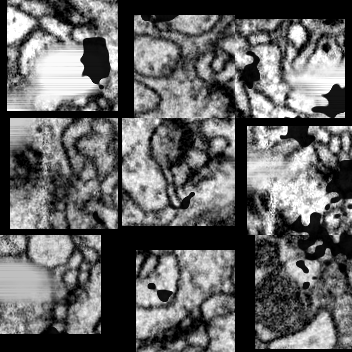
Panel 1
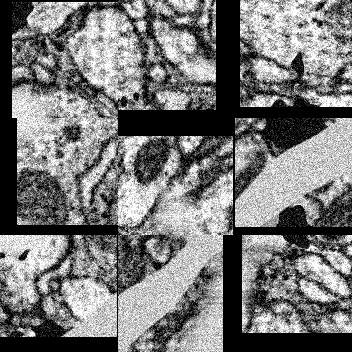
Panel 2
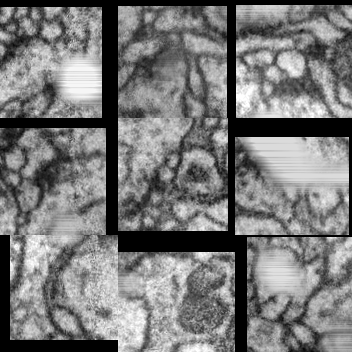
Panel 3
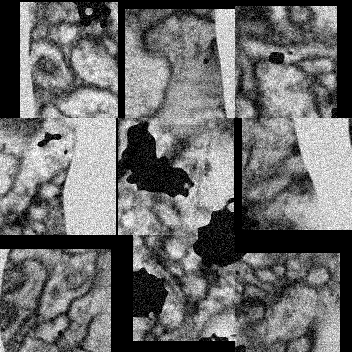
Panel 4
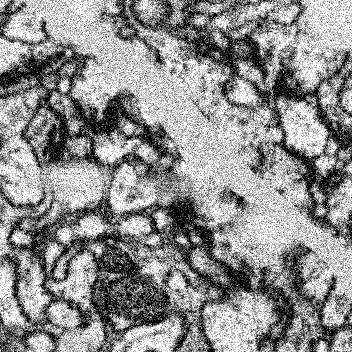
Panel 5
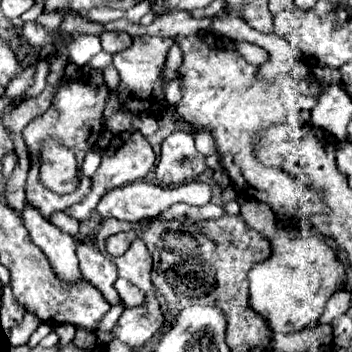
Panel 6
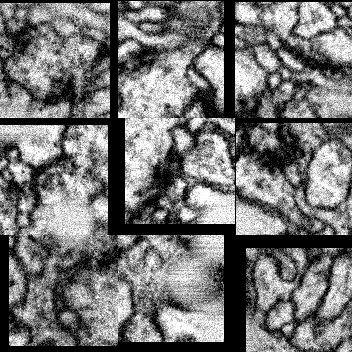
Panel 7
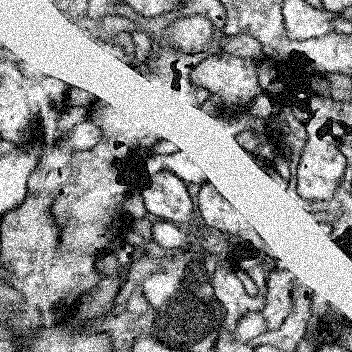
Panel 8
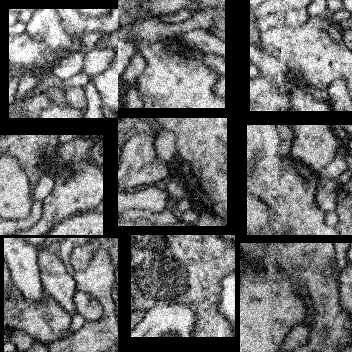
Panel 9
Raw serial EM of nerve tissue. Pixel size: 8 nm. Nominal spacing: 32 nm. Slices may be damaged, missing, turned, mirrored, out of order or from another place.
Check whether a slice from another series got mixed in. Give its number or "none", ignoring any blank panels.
2

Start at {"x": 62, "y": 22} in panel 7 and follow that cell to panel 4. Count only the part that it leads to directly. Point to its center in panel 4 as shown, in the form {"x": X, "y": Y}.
{"x": 317, "y": 277}

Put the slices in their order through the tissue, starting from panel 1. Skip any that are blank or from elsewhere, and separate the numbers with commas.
1, 8, 5, 7, 9, 6, 3, 4

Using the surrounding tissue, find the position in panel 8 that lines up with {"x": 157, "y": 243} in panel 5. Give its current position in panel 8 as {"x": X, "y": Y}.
{"x": 152, "y": 256}

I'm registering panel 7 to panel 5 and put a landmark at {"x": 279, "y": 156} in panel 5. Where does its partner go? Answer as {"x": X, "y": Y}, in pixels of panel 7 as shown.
{"x": 67, "y": 167}

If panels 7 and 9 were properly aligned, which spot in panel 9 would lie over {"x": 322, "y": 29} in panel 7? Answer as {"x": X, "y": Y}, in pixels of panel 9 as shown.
{"x": 37, "y": 37}

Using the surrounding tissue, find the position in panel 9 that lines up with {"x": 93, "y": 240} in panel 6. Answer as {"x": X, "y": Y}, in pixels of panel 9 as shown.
{"x": 58, "y": 252}

